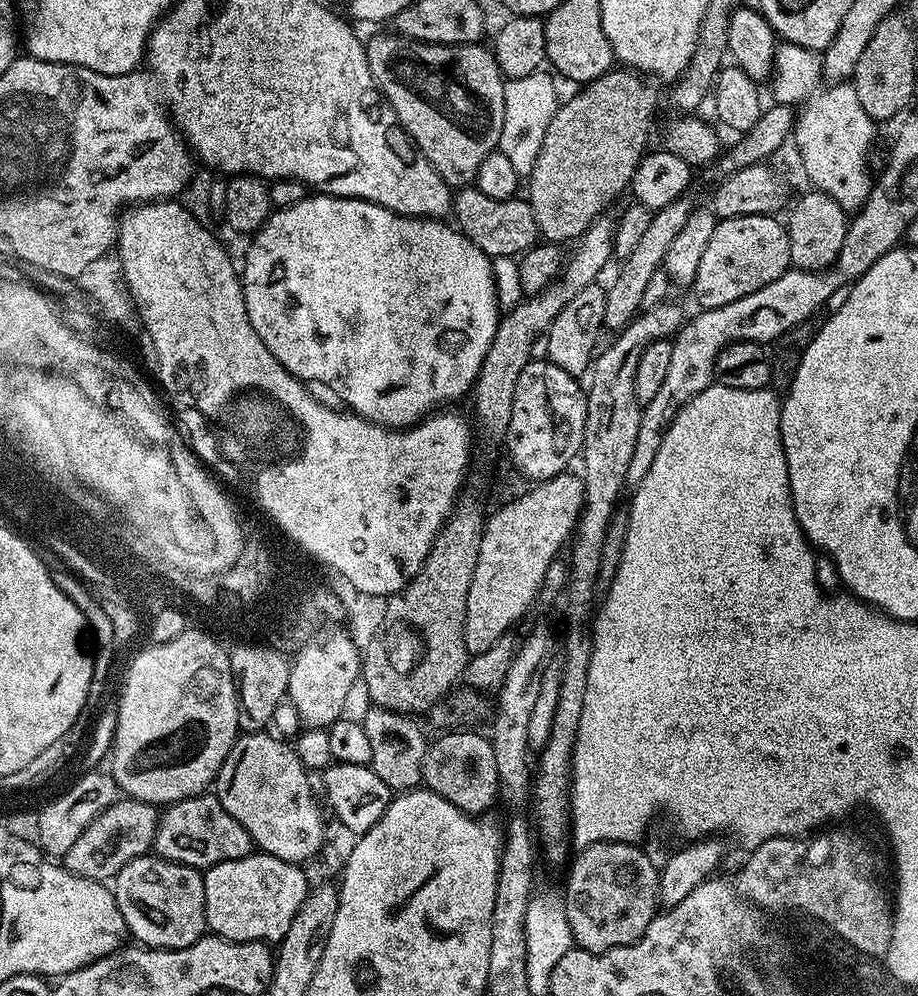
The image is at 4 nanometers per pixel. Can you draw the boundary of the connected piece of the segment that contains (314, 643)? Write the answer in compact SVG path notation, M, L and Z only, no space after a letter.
M328 626L310 640L290 660L287 703L292 703L296 716L304 728L327 729L345 715L348 695L361 679L361 649L356 648L352 636L340 626Z

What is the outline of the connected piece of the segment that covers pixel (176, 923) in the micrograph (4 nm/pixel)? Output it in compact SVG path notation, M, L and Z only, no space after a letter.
M155 854L139 856L122 870L114 878L111 885L112 893L116 896L118 910L122 910L124 927L127 935L132 936L133 941L149 948L185 948L194 942L198 942L205 935L208 919L206 918L206 890L204 889L204 877L199 871L185 864L176 864L173 860L164 860Z

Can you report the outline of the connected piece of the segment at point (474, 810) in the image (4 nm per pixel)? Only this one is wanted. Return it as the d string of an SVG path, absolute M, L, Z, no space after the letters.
M472 730L446 732L438 740L433 739L423 758L423 785L438 793L468 815L483 815L499 795L497 763L494 759L491 739Z

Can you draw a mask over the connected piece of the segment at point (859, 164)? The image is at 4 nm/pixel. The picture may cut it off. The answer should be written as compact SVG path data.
M836 82L825 90L821 96L816 96L804 108L804 113L799 113L794 124L794 144L796 140L796 152L800 155L800 164L808 175L808 180L817 192L830 194L838 206L842 206L845 213L856 214L868 201L868 195L872 192L874 176L868 173L868 155L872 152L872 143L876 140L877 121L862 110L862 102L858 102L858 94L853 90L851 83Z

